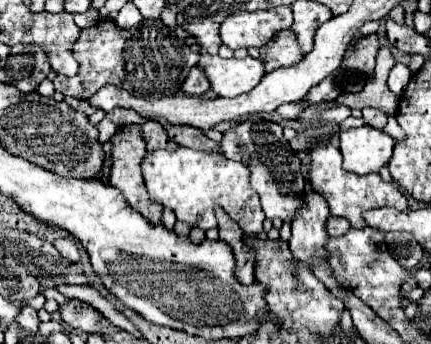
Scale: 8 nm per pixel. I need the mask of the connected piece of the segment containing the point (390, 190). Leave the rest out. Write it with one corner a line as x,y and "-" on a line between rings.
321,144
317,148
313,148
311,152
311,188
315,192
319,192
331,210
331,216
339,216
349,220
349,224
353,228
365,228
367,222
363,220
363,212
373,210
373,208
381,208
381,206
395,206
397,210
407,210
407,198
403,194
403,190
397,184
389,184
385,182
379,174
351,174
345,172
341,168
341,152
337,146
333,144

